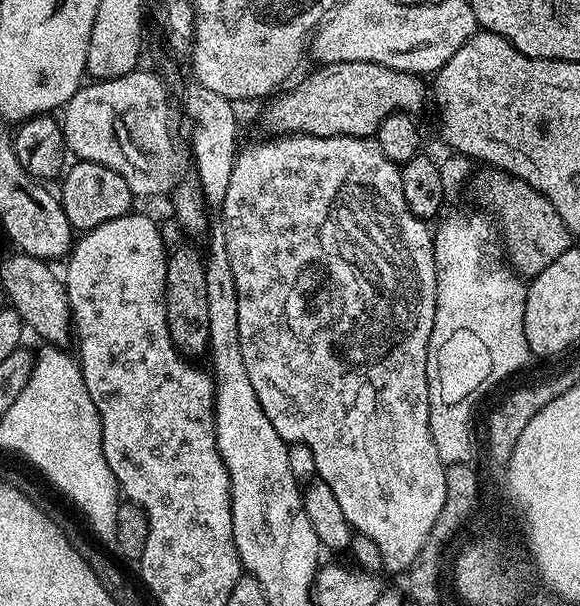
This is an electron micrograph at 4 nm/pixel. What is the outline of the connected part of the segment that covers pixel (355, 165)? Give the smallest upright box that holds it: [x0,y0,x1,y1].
[221,134,447,571]

